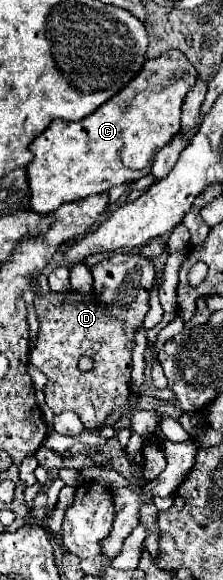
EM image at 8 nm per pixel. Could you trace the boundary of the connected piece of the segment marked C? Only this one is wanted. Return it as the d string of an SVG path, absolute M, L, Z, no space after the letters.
M171 51L159 59L149 59L139 77L91 117L81 121L55 119L29 145L33 153L33 161L25 167L31 189L29 207L37 213L51 213L63 203L105 193L111 187L147 175L155 153L181 129L183 97L195 77L197 71L183 53Z

